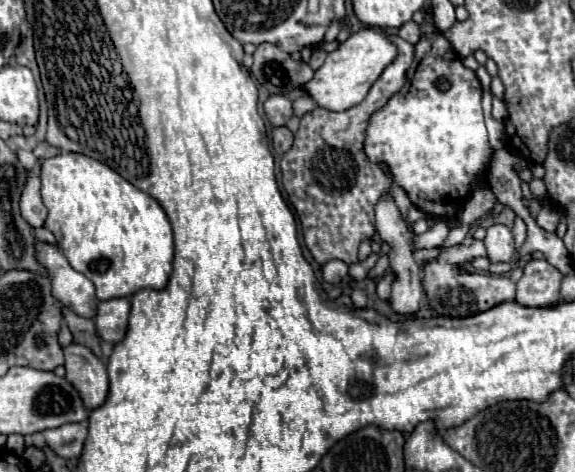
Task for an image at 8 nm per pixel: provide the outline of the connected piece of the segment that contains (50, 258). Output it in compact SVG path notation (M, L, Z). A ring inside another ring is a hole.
M35 242L35 258L49 272L53 296L75 314L93 318L97 304L95 286L85 274L71 268L63 250L57 244Z

